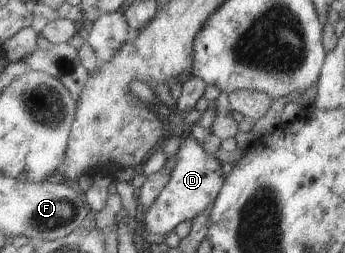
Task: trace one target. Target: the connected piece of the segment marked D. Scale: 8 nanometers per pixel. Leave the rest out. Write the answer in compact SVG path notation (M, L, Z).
M182 135L180 139L177 154L174 155L177 160L169 182L144 211L144 230L147 234L165 234L174 230L179 222L192 220L214 203L223 184L225 174L221 171L222 164L219 164L213 153L207 154L202 144L191 136Z

